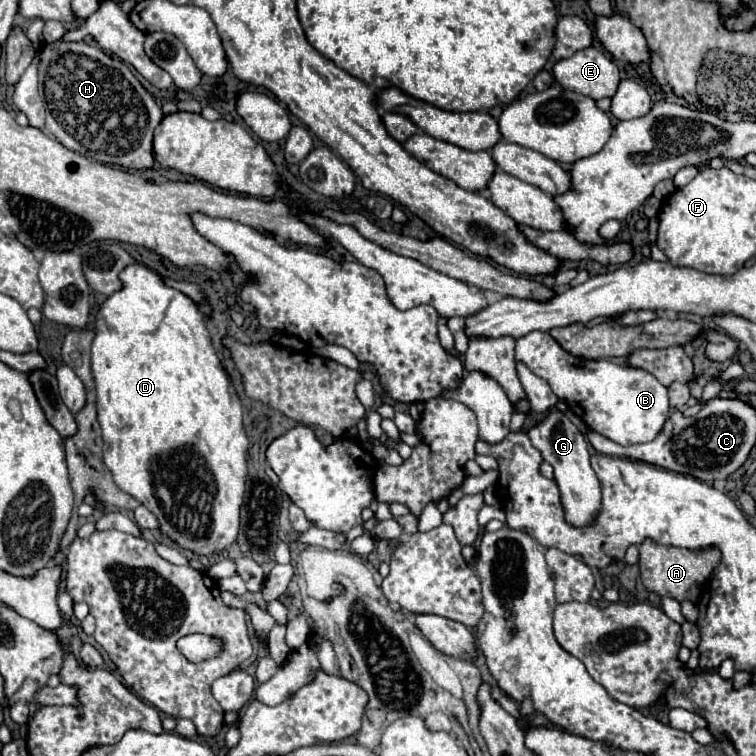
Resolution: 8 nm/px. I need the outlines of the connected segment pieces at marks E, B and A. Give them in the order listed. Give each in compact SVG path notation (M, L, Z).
M593 46L575 52L571 58L559 60L553 66L553 76L563 88L593 100L611 98L621 82L619 68L613 60Z
M529 332L517 340L515 358L549 382L555 396L563 398L573 414L577 414L589 428L617 442L631 446L651 442L663 428L669 416L667 388L649 372L641 368L619 366L609 360L585 360L565 352L549 332Z
M645 540L639 546L639 570L643 586L659 596L671 596L677 602L691 600L697 602L701 598L703 586L711 578L713 568L721 562L721 552L717 548L703 548L703 550L685 550L675 546L659 546L651 540Z

